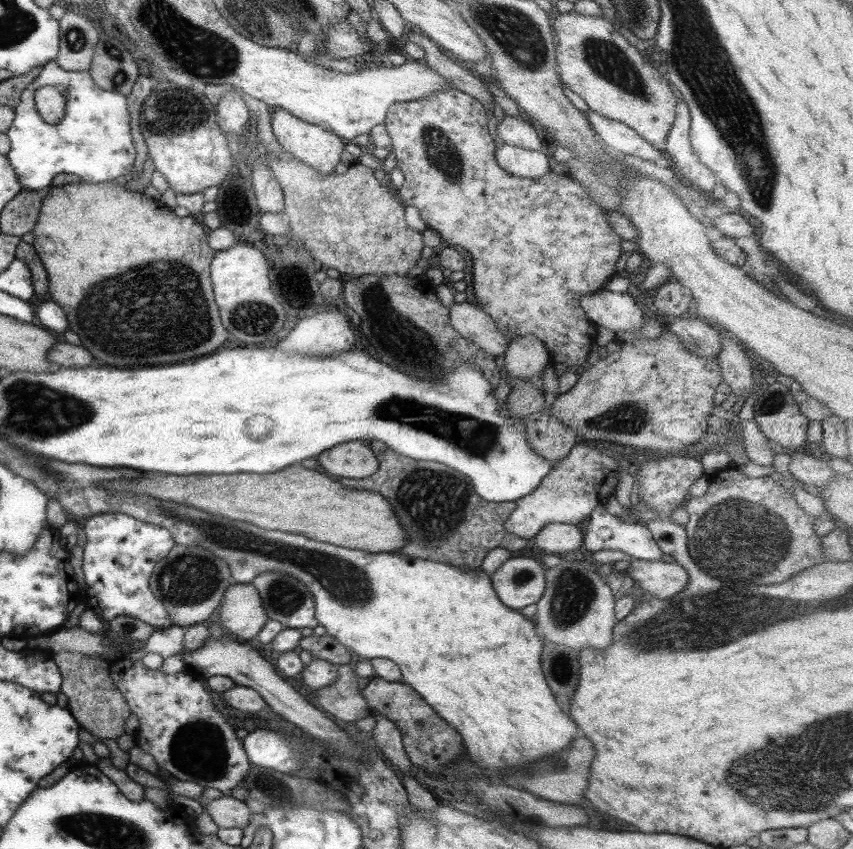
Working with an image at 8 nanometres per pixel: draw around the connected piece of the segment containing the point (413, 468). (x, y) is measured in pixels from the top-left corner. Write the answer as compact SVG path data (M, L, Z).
M379 440L369 442L369 448L379 462L379 470L367 480L337 482L345 488L379 492L391 504L391 510L395 512L395 518L399 520L399 526L403 528L407 540L401 546L403 556L435 560L441 564L453 565L459 570L474 570L480 569L485 554L493 548L519 550L531 542L529 539L519 540L518 536L509 534L501 526L515 508L513 501L503 504L487 502L473 492L471 480L467 480L467 476L443 464L407 460L405 456L391 452L391 448Z

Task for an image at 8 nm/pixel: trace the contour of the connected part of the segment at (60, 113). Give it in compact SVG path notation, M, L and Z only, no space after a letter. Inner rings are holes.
M63 85L40 86L33 92L33 103L45 124L57 124L64 117L67 88Z

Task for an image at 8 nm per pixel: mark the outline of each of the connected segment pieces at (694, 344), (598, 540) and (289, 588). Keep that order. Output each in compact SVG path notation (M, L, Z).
M684 315L671 320L666 330L683 343L683 347L697 357L716 359L721 351L721 332L705 320Z
M601 505L593 507L588 515L589 524L582 535L583 548L590 552L620 550L633 559L660 560L662 552L643 523L624 523L619 517L607 513Z
M267 571L258 574L249 583L258 590L262 608L268 620L277 621L285 628L298 630L301 627L313 629L318 625L317 620L314 618L315 605L311 600L312 594L299 579L283 571Z

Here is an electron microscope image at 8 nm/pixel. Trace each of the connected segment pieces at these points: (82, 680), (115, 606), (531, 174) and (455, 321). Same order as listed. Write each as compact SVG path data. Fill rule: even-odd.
M60 650L51 655L61 675L60 692L66 696L66 708L75 722L87 734L95 738L116 739L124 733L125 718L130 714L130 708L124 696L117 692L108 671L109 662L96 659L95 656L80 656L79 652Z
M123 513L88 517L83 526L86 543L82 547L83 600L87 609L109 622L119 615L131 616L155 629L172 625L161 601L149 588L153 567L173 546L171 533L156 524L133 519Z
M497 143L494 152L496 163L509 174L533 180L547 174L549 164L543 150L531 150L513 144Z
M463 301L448 308L449 324L465 340L493 358L505 354L508 342L499 333L492 318L479 307Z

